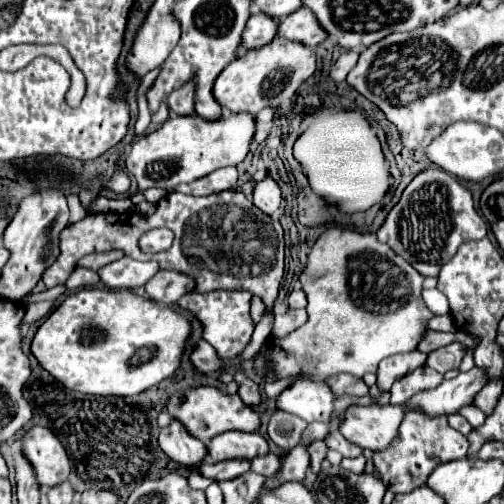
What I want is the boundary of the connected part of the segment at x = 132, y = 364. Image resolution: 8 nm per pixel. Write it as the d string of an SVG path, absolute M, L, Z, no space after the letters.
M80 289L70 293L60 307L38 327L32 339L32 355L38 359L56 381L64 387L88 393L88 395L136 395L162 379L170 377L184 351L186 337L190 333L188 321L172 309L158 307L154 301L136 295L132 291L108 291L108 289Z

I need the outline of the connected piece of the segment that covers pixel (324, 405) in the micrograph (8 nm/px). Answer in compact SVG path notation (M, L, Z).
M296 381L290 389L284 389L278 395L276 407L292 415L298 415L308 423L330 423L334 413L334 401L336 395L326 383Z

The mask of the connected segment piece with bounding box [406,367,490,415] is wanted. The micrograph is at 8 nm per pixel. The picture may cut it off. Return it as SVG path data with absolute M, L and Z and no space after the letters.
M472 367L466 373L460 373L456 379L442 381L436 389L420 391L414 395L406 407L420 407L428 415L450 415L460 411L464 405L472 405L476 393L490 381L488 373L480 367Z

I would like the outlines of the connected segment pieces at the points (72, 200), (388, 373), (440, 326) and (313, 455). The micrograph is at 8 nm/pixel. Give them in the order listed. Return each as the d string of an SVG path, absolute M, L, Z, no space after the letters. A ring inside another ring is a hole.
M69 194L67 196L67 202L70 210L69 224L76 223L87 215L77 194Z
M412 351L412 353L404 353L404 355L392 355L386 357L380 367L378 367L378 389L380 391L390 391L392 383L400 377L404 377L406 373L422 367L422 363L426 363L426 353L422 351Z
M434 315L434 317L430 317L430 319L426 321L426 325L428 325L430 329L434 329L434 331L450 331L450 333L456 331L454 321L452 321L450 315Z
M316 441L316 443L310 445L310 463L312 463L312 471L314 473L320 471L320 463L324 461L326 451L328 451L328 447L326 447L324 441Z

